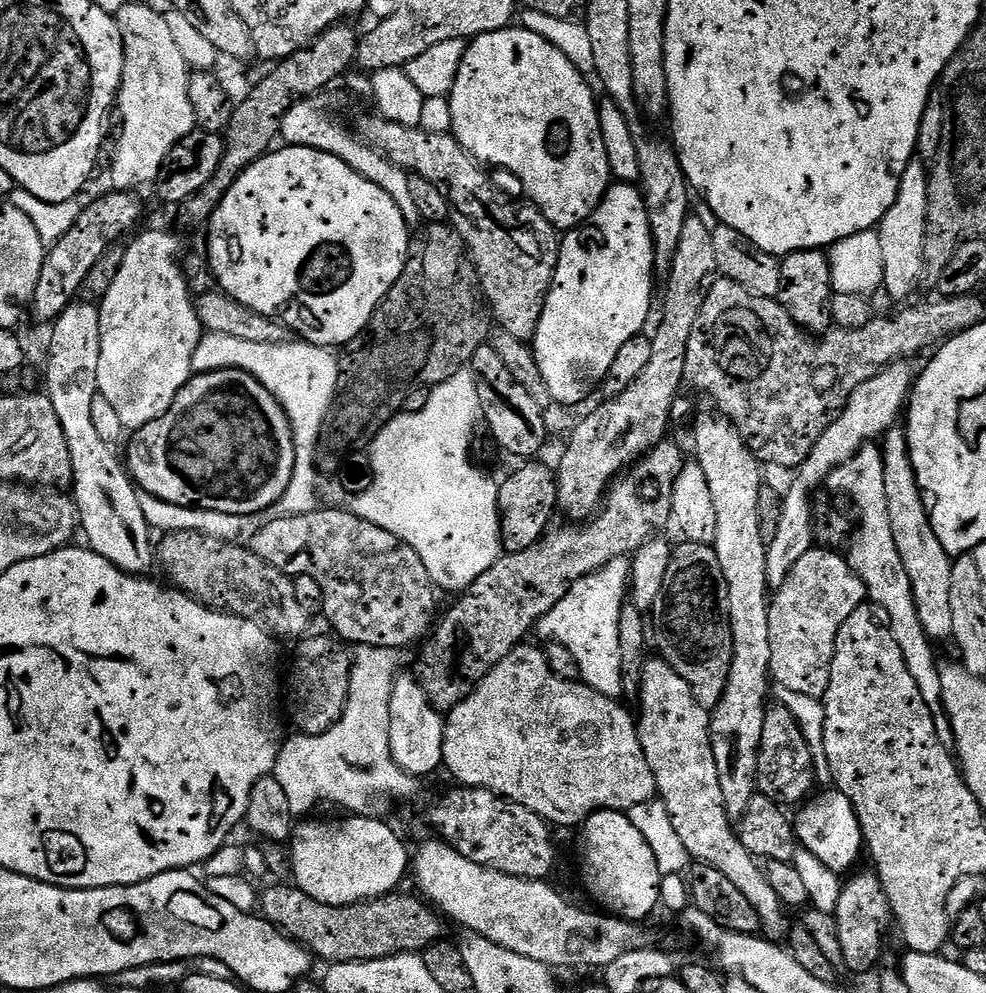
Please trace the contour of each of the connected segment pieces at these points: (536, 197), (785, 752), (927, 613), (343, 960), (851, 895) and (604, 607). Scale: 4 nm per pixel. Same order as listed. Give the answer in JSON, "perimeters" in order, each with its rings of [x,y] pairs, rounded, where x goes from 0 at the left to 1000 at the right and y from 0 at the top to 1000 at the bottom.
{"perimeters":[[[[516,26],[504,32],[490,32],[488,36],[482,37],[472,47],[471,61],[467,63],[467,73],[462,76],[456,100],[453,102],[453,104],[455,103],[454,113],[458,116],[458,129],[456,128],[456,133],[457,136],[461,137],[462,142],[480,159],[486,161],[488,166],[496,167],[495,165],[500,165],[501,168],[512,169],[517,176],[524,177],[527,180],[528,187],[535,192],[537,198],[534,197],[534,200],[548,210],[550,217],[559,226],[564,227],[565,231],[568,232],[586,230],[595,224],[600,219],[602,210],[613,202],[613,197],[623,181],[619,163],[616,159],[616,151],[611,147],[610,142],[610,110],[606,106],[604,107],[604,97],[600,94],[599,87],[592,81],[595,81],[593,74],[585,70],[578,62],[578,58],[574,58],[574,54],[570,54],[570,50],[566,50],[558,42],[554,42],[554,38],[533,30],[529,26]]],[[[784,708],[776,712],[771,762],[767,772],[767,792],[774,801],[792,812],[810,811],[820,805],[824,789],[829,789],[827,763],[805,719],[797,711]]],[[[912,433],[901,435],[895,447],[897,457],[897,496],[903,518],[903,530],[907,538],[907,546],[911,550],[911,558],[915,558],[915,566],[919,570],[919,578],[923,578],[923,586],[927,594],[927,606],[931,610],[931,622],[935,622],[935,630],[941,644],[946,647],[967,644],[971,635],[968,614],[963,610],[963,582],[966,581],[967,561],[955,554],[955,546],[945,533],[943,512],[937,509],[938,496],[929,479],[925,458],[921,454],[918,436]]],[[[288,888],[280,889],[284,890],[270,895],[269,898],[267,896],[263,903],[262,914],[268,925],[274,927],[288,942],[307,951],[317,964],[325,966],[326,963],[337,971],[362,971],[364,967],[386,967],[392,963],[406,963],[409,959],[426,961],[451,942],[449,931],[451,927],[447,919],[429,905],[426,907],[418,902],[395,900],[384,902],[382,906],[367,906],[364,910],[328,910],[314,904],[304,894],[299,892],[291,894]]],[[[887,877],[871,878],[864,880],[869,882],[861,881],[861,886],[853,893],[846,921],[850,933],[850,949],[854,949],[855,972],[864,979],[880,979],[891,969],[897,959],[897,938],[905,922],[905,909]]],[[[625,564],[617,571],[610,572],[603,580],[597,580],[587,593],[589,596],[583,597],[584,616],[569,615],[567,618],[557,618],[550,625],[553,638],[561,640],[588,668],[588,677],[592,680],[589,681],[591,688],[606,695],[606,699],[622,703],[633,701],[633,670],[629,668],[627,632],[629,615],[635,607],[635,593],[638,588],[638,565]]]]}

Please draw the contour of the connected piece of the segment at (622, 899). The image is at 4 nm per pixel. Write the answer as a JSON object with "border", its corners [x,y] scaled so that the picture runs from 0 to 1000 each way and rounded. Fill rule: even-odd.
{"border":[[[636,817],[604,818],[592,827],[588,838],[588,882],[592,885],[592,894],[610,910],[608,913],[614,919],[628,922],[631,926],[653,928],[661,917],[670,913],[669,888],[671,875],[665,858],[659,847],[653,843],[653,838],[640,826]]]}

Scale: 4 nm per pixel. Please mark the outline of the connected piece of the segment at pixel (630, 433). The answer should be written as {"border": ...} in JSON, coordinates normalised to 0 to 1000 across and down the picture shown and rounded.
{"border":[[[699,217],[692,228],[692,240],[680,263],[682,275],[677,278],[677,291],[673,294],[673,319],[669,331],[660,339],[661,360],[655,373],[635,393],[626,399],[614,402],[610,411],[604,411],[596,420],[585,426],[578,437],[576,452],[566,470],[567,507],[581,508],[579,523],[592,526],[610,515],[619,488],[634,473],[674,442],[677,426],[682,423],[682,410],[690,390],[695,390],[694,370],[700,332],[704,320],[714,307],[714,296],[727,277],[724,260],[722,230],[706,219]]]}

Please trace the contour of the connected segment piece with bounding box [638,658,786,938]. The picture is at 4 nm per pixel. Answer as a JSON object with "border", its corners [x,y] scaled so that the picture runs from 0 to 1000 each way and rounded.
{"border":[[[654,664],[653,677],[649,680],[647,736],[655,767],[665,784],[668,805],[673,805],[673,814],[682,825],[682,834],[691,852],[704,865],[711,866],[711,871],[728,876],[735,882],[739,891],[753,903],[754,909],[767,917],[774,938],[787,945],[791,938],[796,938],[797,914],[780,889],[776,875],[770,874],[768,864],[751,847],[747,835],[734,814],[728,771],[722,754],[719,714],[710,710],[710,701],[702,698],[703,690],[694,685],[676,665],[661,664]]]}

